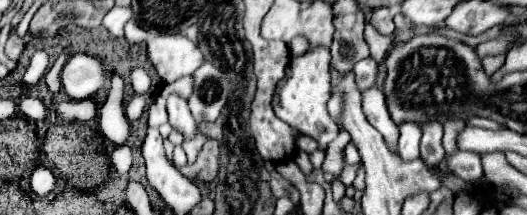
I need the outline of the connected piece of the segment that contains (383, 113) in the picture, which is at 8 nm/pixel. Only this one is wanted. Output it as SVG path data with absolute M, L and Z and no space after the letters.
M374 84L372 88L362 92L362 110L364 110L368 122L384 136L388 148L396 150L398 128L396 128L396 124L392 122L392 118L388 114L386 100L384 100L384 94L382 94L378 84Z

